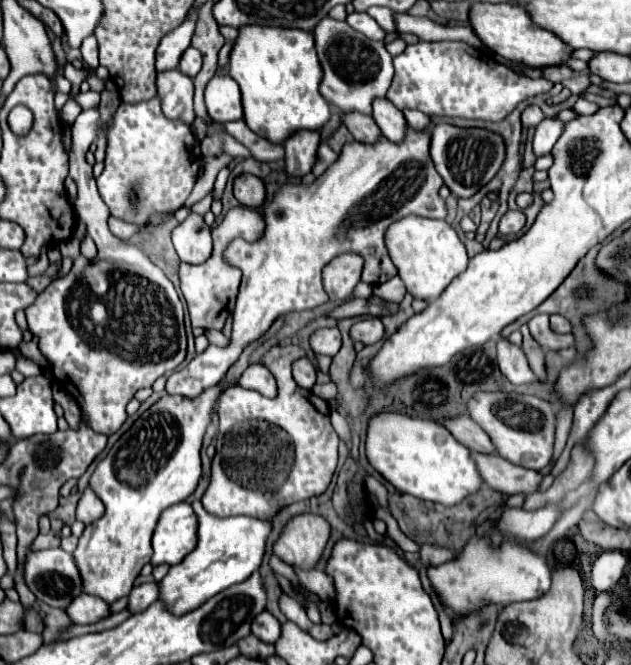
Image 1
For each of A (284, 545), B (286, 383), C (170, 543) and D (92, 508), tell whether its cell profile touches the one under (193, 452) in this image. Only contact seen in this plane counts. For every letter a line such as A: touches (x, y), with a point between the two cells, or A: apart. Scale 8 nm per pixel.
A: apart
B: touches (222, 394)
C: touches (156, 526)
D: touches (101, 502)

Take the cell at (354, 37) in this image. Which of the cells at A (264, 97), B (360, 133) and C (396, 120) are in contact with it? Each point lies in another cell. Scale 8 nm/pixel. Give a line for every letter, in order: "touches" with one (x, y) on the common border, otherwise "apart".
A: touches (322, 72)
B: touches (357, 112)
C: touches (373, 101)

